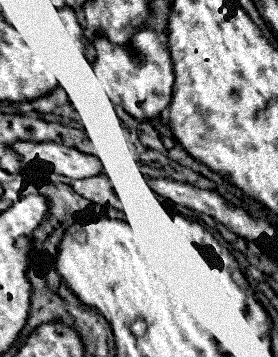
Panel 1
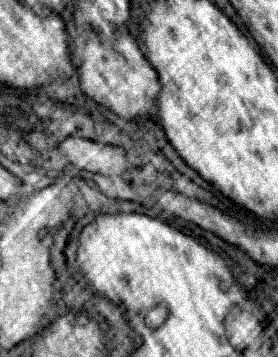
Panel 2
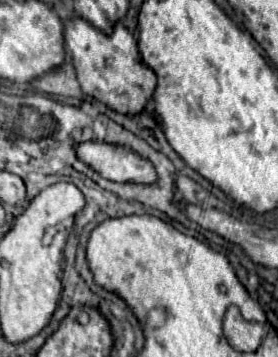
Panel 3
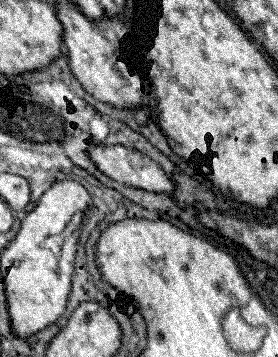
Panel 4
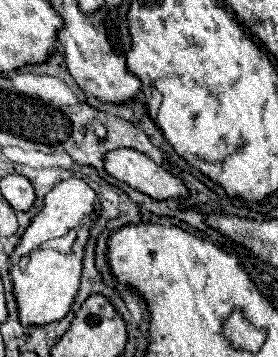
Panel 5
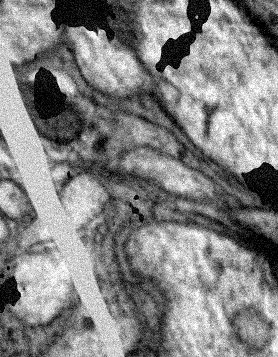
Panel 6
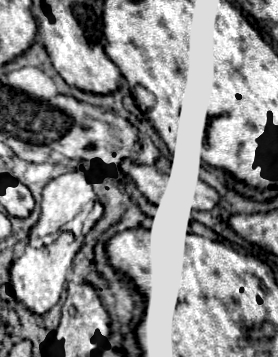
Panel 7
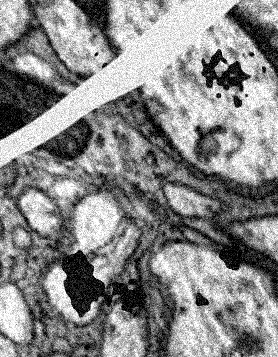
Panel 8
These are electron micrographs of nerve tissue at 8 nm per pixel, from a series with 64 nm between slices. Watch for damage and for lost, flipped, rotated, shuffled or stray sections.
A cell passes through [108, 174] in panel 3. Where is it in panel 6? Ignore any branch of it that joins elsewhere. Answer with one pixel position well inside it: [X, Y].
[184, 182]

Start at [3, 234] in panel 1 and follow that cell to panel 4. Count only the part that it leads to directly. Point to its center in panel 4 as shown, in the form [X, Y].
[37, 283]

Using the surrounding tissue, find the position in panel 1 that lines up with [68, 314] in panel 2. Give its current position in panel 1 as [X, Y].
[55, 322]

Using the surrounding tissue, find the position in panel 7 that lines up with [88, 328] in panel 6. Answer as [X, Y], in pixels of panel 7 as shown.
[70, 324]

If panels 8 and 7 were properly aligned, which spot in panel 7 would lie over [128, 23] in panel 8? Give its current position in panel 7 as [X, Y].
[124, 38]

